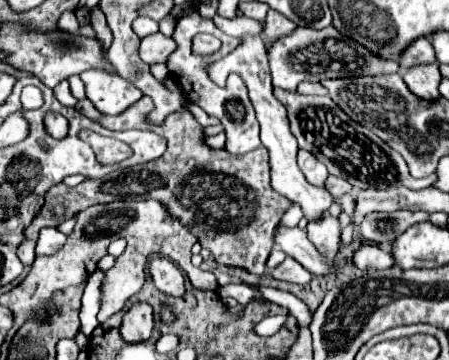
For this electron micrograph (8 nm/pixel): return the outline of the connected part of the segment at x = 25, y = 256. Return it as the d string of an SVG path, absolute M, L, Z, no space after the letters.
M141 97L135 105L123 111L123 115L111 117L101 113L99 123L112 131L155 131L167 139L167 151L155 161L125 171L115 171L103 179L87 179L77 187L67 187L63 183L51 187L45 195L45 205L25 231L25 241L17 247L17 257L25 267L31 267L35 259L35 243L41 227L55 227L81 209L97 203L111 203L115 199L155 199L197 235L201 247L209 249L219 265L241 267L253 275L263 275L265 261L273 247L273 231L285 209L291 205L289 199L273 191L269 185L267 149L259 147L247 155L215 151L203 143L203 127L187 109L171 113L163 127L152 127L145 123L145 115L151 109L153 101L149 97Z

